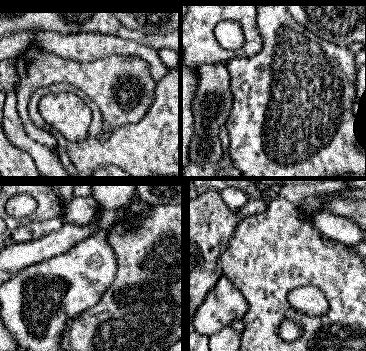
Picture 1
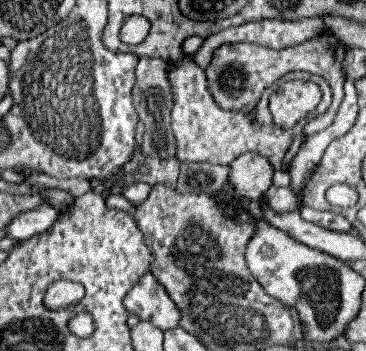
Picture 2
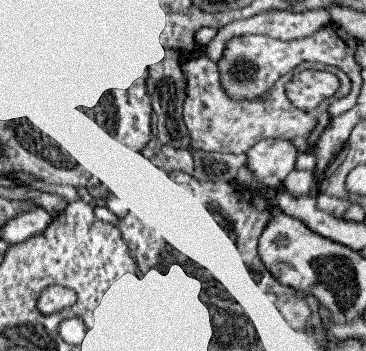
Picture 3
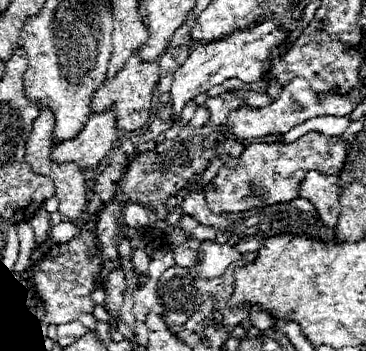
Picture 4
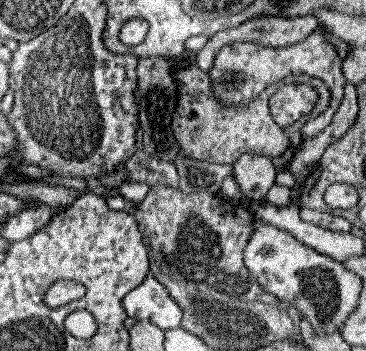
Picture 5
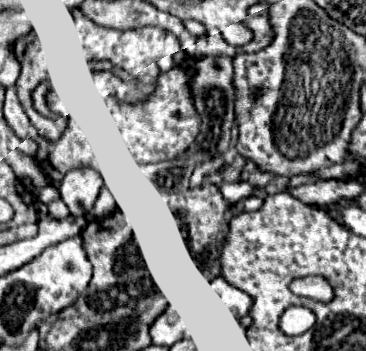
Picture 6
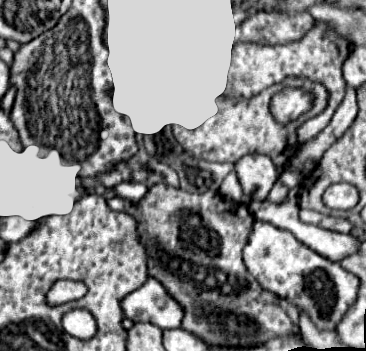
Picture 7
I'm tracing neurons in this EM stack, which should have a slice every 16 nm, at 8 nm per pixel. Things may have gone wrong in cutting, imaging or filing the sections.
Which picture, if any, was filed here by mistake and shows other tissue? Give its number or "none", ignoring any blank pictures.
4

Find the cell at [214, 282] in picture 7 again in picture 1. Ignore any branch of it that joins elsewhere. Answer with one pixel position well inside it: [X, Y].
[164, 262]

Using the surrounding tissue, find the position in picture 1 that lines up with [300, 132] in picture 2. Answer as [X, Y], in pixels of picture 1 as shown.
[60, 145]

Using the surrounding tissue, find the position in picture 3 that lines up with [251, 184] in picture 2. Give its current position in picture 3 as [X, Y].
[269, 170]

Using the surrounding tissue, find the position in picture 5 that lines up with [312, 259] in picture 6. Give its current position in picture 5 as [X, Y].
[65, 263]

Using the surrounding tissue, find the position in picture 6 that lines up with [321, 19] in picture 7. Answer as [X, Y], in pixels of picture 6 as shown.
[74, 4]

